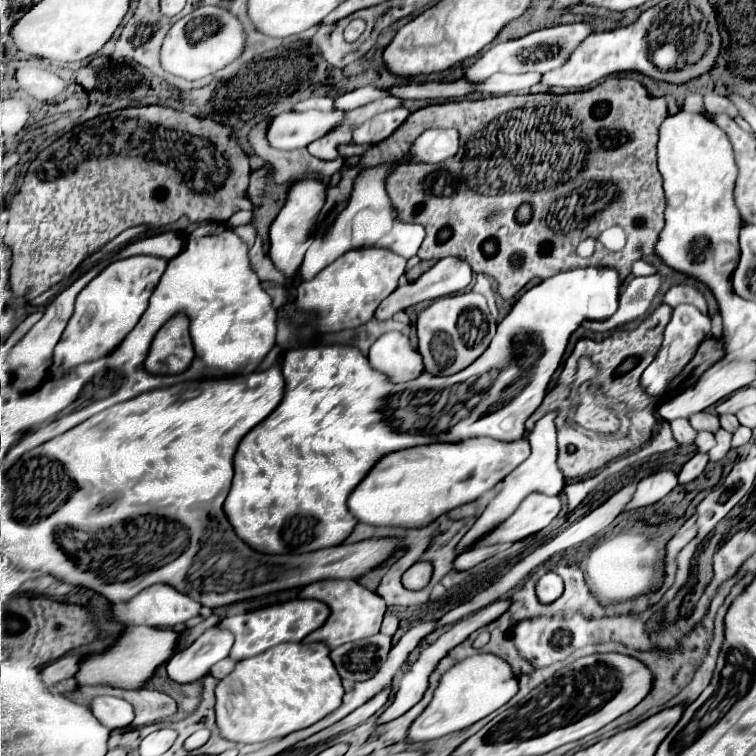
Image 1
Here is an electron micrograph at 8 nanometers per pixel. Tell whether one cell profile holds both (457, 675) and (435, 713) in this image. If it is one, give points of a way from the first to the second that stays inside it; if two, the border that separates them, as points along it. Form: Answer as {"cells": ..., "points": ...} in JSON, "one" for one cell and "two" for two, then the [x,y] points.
{"cells":"one","points":[[454,695]]}

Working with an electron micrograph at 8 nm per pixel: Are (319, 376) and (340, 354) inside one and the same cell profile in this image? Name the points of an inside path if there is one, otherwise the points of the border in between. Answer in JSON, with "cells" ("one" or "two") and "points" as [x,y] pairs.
{"cells":"one","points":[[325,368]]}

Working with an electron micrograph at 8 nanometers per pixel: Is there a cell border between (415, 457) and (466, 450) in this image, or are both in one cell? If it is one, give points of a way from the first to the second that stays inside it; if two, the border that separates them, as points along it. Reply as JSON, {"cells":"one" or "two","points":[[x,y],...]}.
{"cells":"one","points":[[416,456]]}

